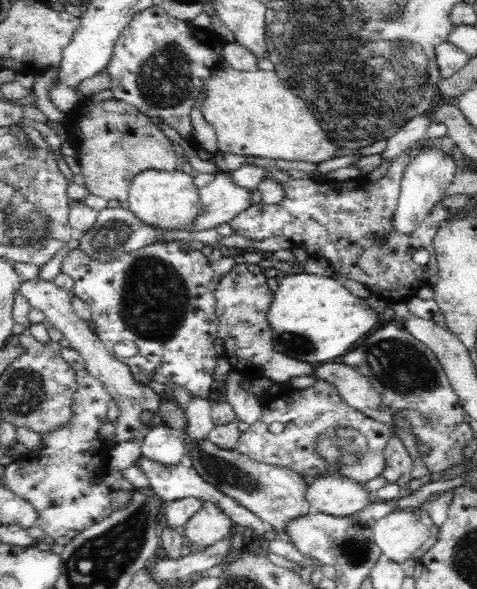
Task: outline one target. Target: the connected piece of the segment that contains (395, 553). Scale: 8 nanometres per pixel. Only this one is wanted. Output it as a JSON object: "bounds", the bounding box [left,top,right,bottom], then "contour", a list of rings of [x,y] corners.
{"bounds":[374,509,430,564],"contour":[[[395,509],[385,515],[385,517],[379,518],[374,525],[375,543],[381,548],[382,553],[385,553],[391,561],[399,564],[409,559],[409,557],[429,539],[430,535],[429,527],[426,527],[421,522],[421,517],[416,510]]]}

